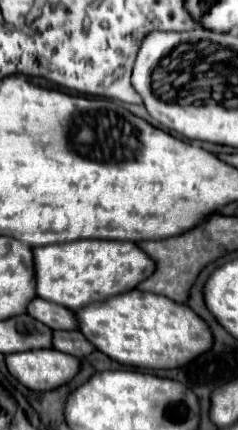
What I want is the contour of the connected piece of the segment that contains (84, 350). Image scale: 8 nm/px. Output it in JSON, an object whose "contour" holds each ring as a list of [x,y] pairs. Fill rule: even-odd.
{"contour":[[[58,330],[54,332],[54,348],[76,358],[84,358],[92,354],[96,348],[82,336],[80,330]]]}

